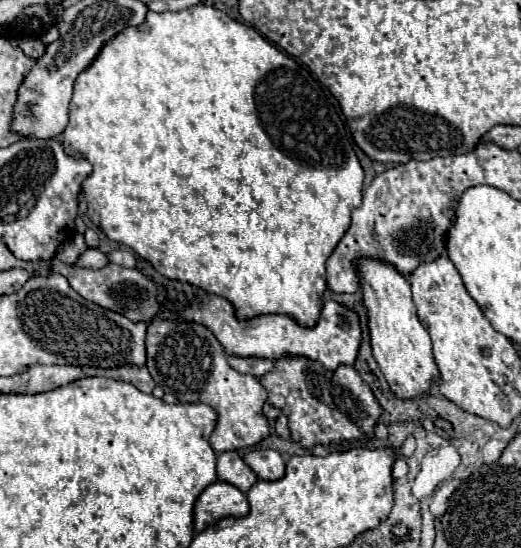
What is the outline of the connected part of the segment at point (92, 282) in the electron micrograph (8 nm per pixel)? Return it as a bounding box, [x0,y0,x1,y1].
[51,259,163,321]

